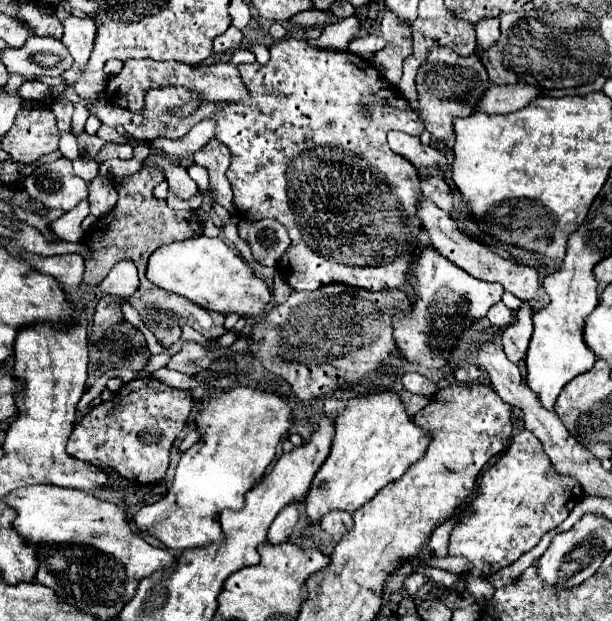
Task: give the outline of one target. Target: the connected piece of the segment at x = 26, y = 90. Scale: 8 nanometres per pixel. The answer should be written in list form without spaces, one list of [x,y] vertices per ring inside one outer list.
[[[26,81],[17,88],[17,96],[25,100],[41,100],[50,95],[49,87],[38,81]]]

